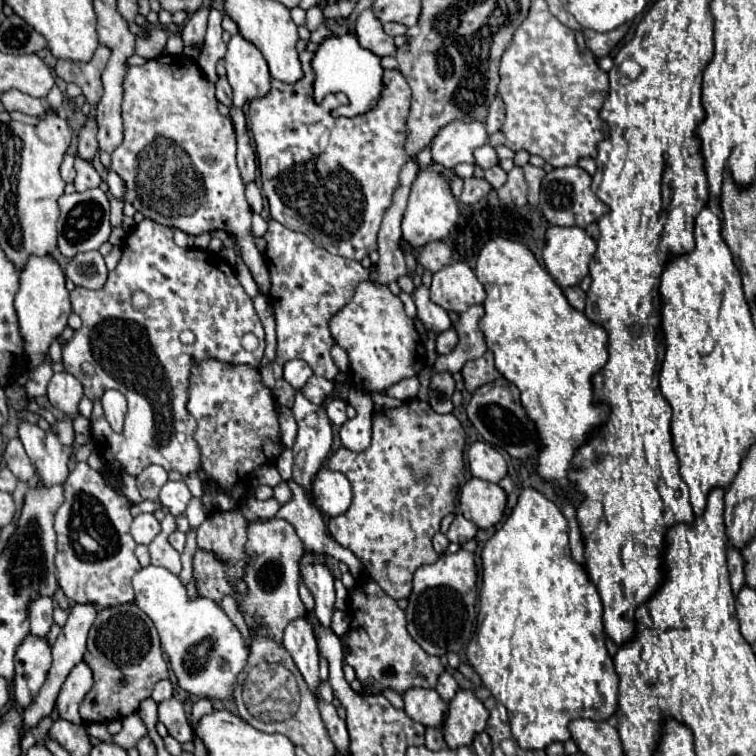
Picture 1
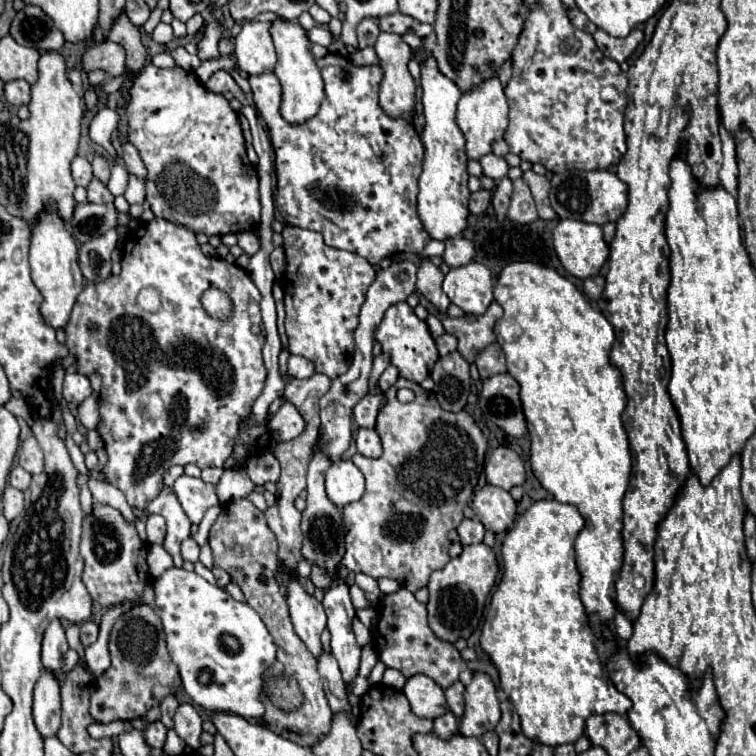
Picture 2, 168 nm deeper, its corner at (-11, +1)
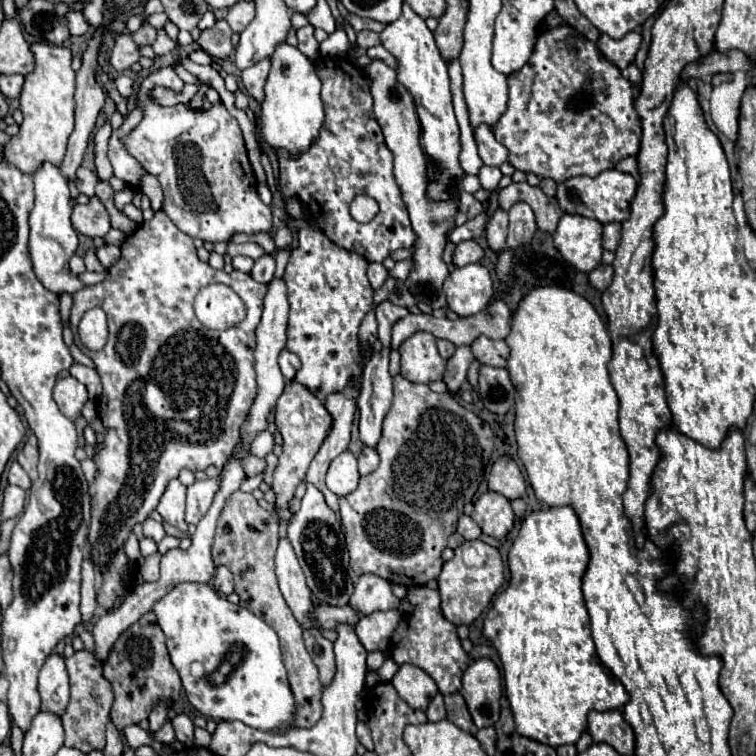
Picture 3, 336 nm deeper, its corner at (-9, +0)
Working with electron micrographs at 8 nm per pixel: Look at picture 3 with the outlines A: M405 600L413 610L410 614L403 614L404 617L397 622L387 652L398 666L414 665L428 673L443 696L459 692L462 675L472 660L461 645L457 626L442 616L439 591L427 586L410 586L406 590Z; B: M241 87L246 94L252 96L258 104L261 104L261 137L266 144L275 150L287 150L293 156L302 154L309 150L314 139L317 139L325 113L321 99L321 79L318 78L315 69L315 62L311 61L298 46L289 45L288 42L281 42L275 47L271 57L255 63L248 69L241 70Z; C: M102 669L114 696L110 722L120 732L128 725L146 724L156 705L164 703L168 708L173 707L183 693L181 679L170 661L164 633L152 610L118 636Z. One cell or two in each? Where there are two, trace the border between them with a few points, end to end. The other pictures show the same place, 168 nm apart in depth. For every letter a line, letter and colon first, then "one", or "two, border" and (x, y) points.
A: one
B: two, border (269, 57), (270, 66), (263, 84), (264, 97), (261, 104)
C: one

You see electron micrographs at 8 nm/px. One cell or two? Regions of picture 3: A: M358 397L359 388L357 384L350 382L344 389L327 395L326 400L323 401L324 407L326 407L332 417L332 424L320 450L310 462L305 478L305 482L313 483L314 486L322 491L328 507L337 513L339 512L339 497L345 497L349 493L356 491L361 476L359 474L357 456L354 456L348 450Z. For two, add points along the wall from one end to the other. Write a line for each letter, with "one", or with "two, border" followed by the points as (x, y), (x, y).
A: two, border (347, 450), (340, 452), (329, 463), (324, 476), (325, 485), (338, 497)

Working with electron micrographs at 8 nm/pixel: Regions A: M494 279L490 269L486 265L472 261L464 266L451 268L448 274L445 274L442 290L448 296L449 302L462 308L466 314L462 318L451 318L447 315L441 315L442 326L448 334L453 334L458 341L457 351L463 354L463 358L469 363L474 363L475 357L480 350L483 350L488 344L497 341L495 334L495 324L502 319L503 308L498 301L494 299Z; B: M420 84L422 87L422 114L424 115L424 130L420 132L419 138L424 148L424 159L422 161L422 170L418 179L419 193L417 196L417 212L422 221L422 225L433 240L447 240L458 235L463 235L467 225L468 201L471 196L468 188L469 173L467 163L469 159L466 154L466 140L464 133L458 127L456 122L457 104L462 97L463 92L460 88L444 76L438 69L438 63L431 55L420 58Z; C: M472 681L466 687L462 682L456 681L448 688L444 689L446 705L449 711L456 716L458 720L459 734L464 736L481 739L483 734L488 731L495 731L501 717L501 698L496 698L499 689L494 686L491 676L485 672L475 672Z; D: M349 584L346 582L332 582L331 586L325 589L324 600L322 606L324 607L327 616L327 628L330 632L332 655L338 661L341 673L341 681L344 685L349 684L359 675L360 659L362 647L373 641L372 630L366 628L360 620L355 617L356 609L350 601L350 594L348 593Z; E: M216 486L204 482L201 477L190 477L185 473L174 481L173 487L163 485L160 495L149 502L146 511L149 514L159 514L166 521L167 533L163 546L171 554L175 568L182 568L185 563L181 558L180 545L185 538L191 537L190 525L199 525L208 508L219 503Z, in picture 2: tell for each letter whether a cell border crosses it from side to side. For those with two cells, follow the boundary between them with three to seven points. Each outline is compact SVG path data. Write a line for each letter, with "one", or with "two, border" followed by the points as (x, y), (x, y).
A: two, border (493, 298), (483, 313), (479, 315), (466, 314)
B: one
C: two, border (465, 687), (462, 695), (464, 701), (463, 713), (458, 720)
D: two, border (354, 616), (351, 622), (352, 631), (355, 640), (361, 647)
E: two, border (173, 487), (172, 489), (177, 500), (191, 523)

